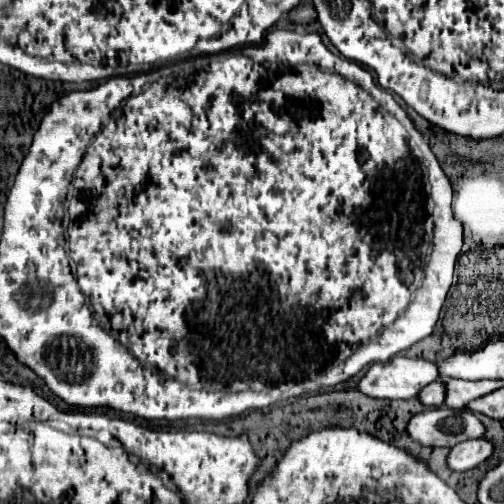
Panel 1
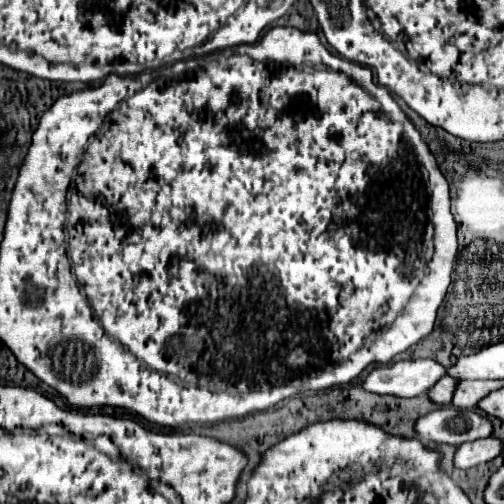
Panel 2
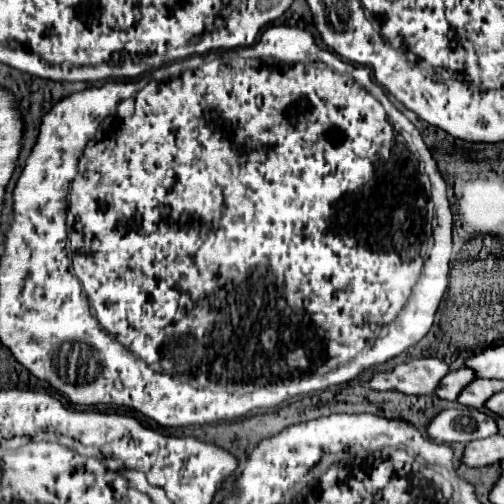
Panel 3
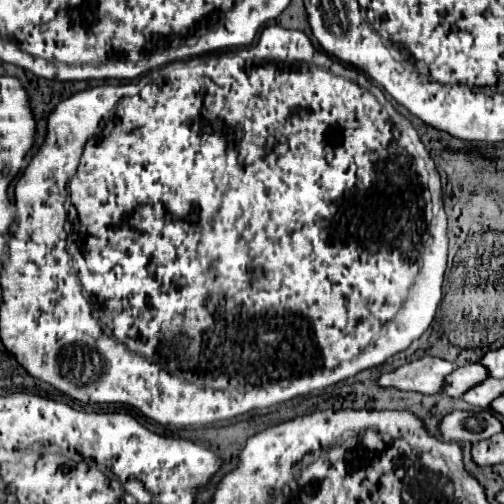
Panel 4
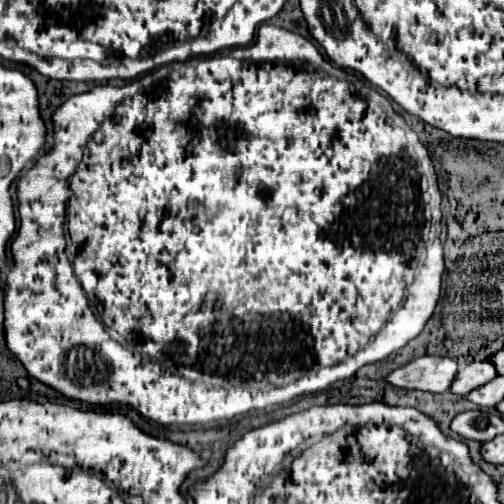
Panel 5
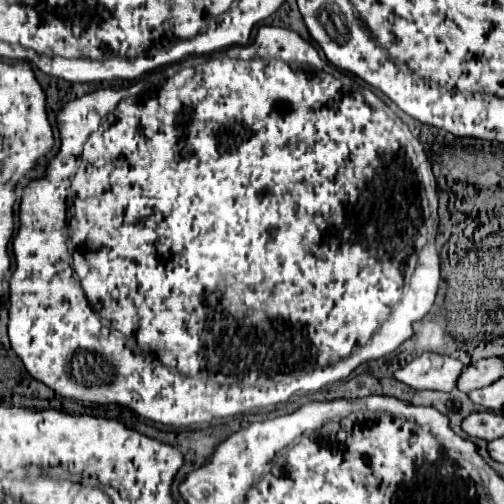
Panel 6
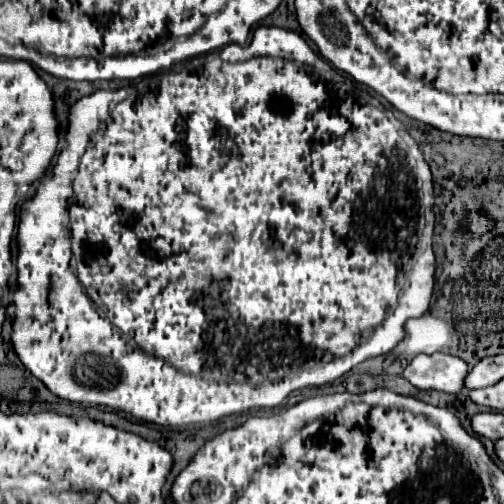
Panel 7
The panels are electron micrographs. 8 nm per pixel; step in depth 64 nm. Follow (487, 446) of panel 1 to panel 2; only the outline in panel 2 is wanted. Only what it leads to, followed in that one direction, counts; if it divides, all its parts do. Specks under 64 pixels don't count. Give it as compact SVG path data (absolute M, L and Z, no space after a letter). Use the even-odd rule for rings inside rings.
M492 436L474 440L474 442L464 442L458 446L454 454L454 466L462 470L474 468L478 464L494 460L500 454L500 450L502 450L502 442Z

